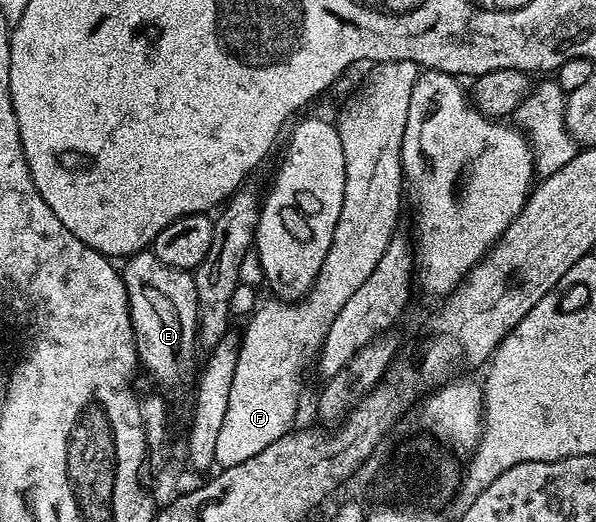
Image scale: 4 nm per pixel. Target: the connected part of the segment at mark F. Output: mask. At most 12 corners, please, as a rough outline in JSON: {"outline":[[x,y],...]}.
{"outline":[[376,63],[337,119],[345,202],[306,302],[241,332],[220,469],[292,431],[303,348],[397,235],[419,65]]}

